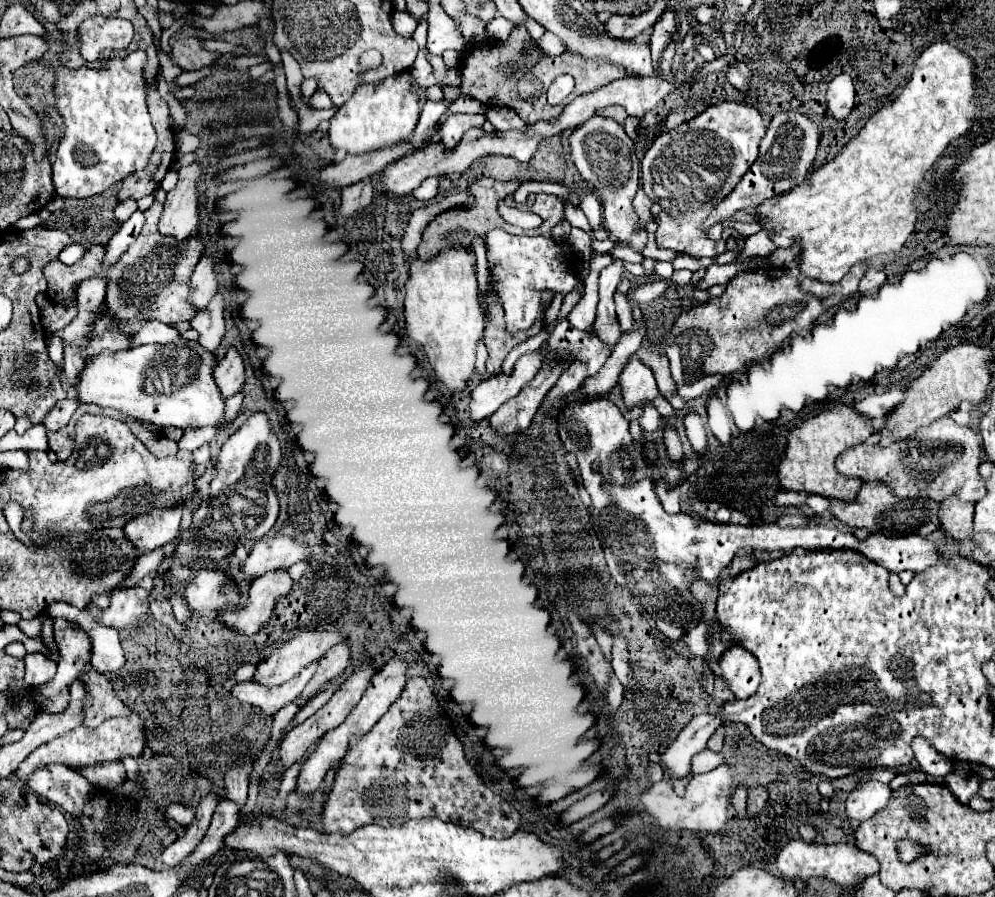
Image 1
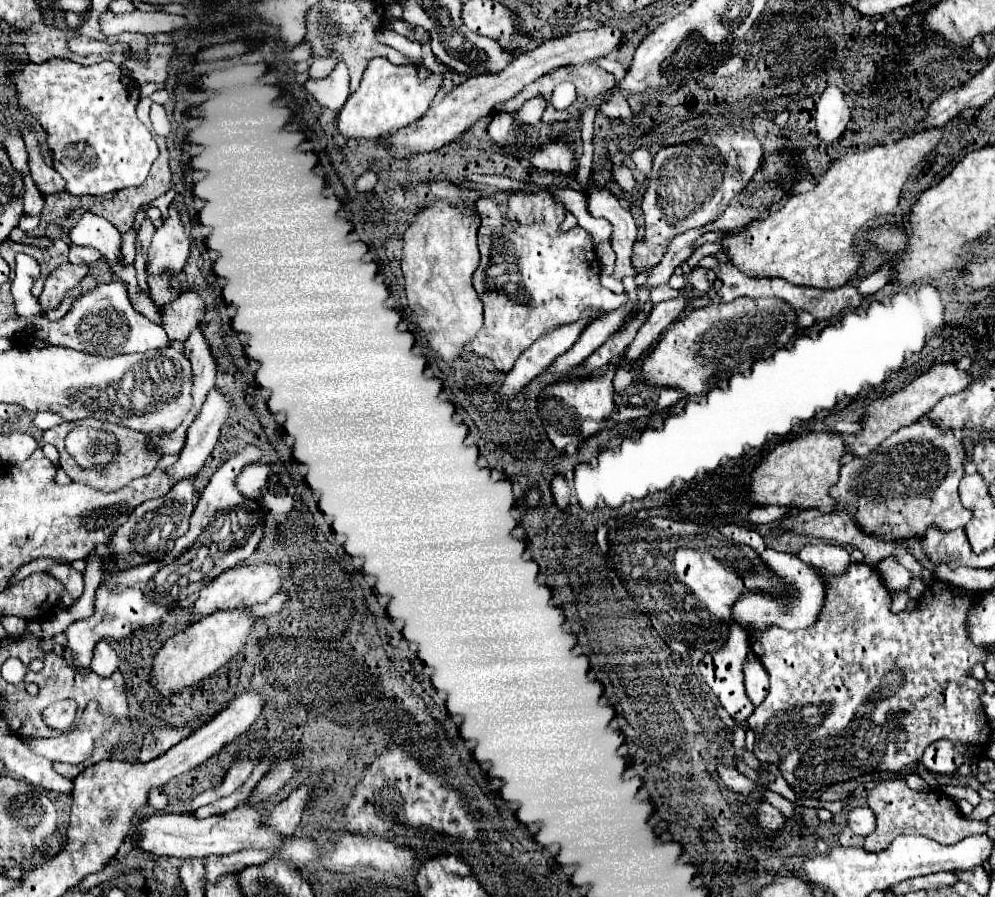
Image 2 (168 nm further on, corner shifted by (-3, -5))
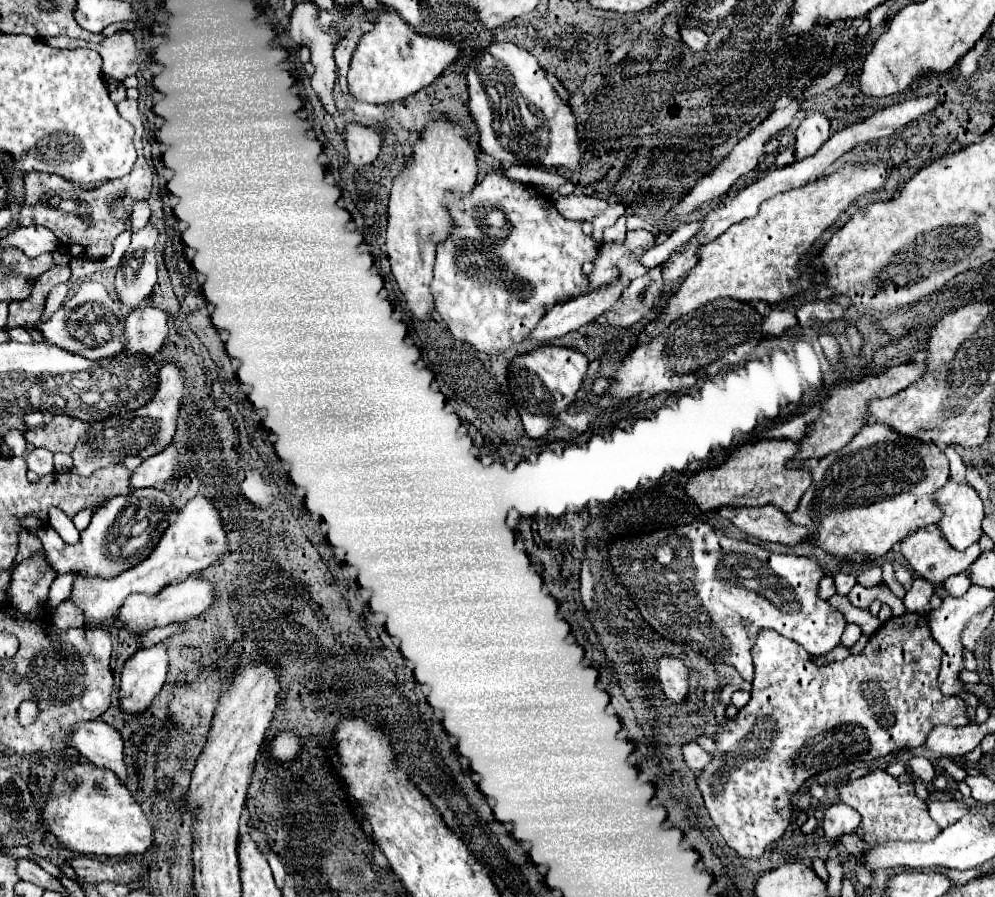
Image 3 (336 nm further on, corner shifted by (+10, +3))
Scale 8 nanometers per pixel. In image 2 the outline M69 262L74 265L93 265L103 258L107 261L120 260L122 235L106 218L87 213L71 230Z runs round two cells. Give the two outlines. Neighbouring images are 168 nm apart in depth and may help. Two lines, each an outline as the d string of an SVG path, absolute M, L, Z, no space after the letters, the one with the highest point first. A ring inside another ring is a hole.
M91 213L84 214L77 226L71 230L70 236L73 245L99 250L102 258L107 261L117 262L120 260L122 235L116 226L102 216Z
M71 245L69 251L69 262L74 265L91 266L102 258L102 253L91 247Z

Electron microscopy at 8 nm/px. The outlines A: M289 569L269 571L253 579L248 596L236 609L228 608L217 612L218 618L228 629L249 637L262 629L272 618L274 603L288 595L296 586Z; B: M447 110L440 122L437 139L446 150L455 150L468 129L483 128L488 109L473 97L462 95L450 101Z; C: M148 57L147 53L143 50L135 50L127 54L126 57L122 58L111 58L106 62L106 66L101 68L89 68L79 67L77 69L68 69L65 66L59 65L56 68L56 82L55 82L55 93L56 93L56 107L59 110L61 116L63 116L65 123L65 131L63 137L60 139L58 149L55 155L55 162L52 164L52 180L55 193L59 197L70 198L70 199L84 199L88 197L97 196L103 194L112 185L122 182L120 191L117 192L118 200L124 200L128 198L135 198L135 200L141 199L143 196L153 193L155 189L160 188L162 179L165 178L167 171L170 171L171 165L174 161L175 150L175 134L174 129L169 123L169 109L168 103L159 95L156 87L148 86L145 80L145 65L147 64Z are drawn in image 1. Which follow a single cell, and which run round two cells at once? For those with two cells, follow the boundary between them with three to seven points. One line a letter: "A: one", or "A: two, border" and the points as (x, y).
A: one
B: two, border (448, 112), (472, 114), (481, 112), (486, 114)
C: two, border (148, 86), (146, 102), (155, 132), (152, 151), (143, 168), (134, 170), (122, 181)

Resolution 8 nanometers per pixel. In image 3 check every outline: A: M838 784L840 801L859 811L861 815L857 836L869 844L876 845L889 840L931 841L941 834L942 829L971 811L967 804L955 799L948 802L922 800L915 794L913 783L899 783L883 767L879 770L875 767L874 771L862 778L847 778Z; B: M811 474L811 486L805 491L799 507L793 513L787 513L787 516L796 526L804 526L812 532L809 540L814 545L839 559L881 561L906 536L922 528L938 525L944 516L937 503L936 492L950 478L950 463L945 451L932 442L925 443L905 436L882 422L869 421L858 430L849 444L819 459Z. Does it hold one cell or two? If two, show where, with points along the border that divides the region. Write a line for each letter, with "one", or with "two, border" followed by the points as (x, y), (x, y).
A: two, border (926, 800), (929, 815), (942, 828)
B: one

